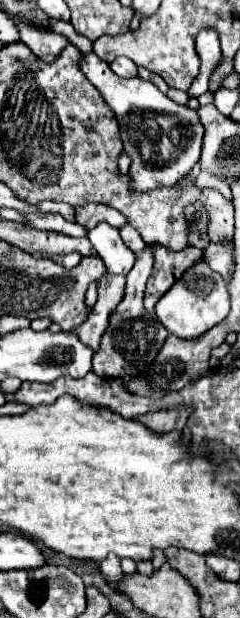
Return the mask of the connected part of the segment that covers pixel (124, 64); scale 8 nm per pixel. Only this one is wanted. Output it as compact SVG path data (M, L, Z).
M118 57L110 63L110 69L118 75L118 77L124 77L124 79L130 79L130 77L136 77L136 65L132 59L128 57Z

